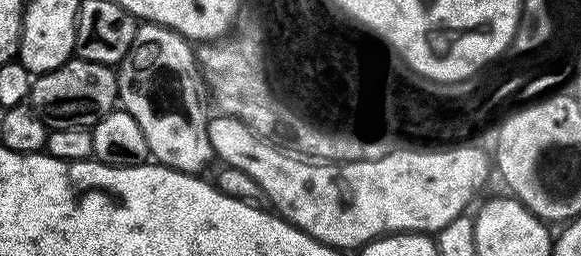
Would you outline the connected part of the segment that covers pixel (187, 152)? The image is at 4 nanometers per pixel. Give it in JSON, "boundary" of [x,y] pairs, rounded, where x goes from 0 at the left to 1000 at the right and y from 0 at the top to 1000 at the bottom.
{"boundary":[[[267,90],[241,94],[234,117],[222,203],[201,254],[207,414],[243,492],[256,566],[258,609],[275,648],[322,680],[344,680],[349,652],[367,637],[367,594],[356,516],[358,438],[346,402],[343,332],[346,277],[330,172],[315,141]]]}

